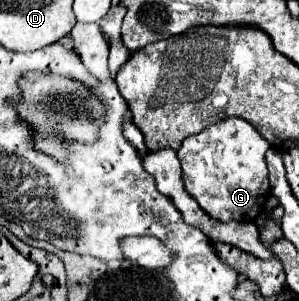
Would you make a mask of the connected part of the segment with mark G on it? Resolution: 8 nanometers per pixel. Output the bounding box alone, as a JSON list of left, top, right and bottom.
[178,117,270,223]

